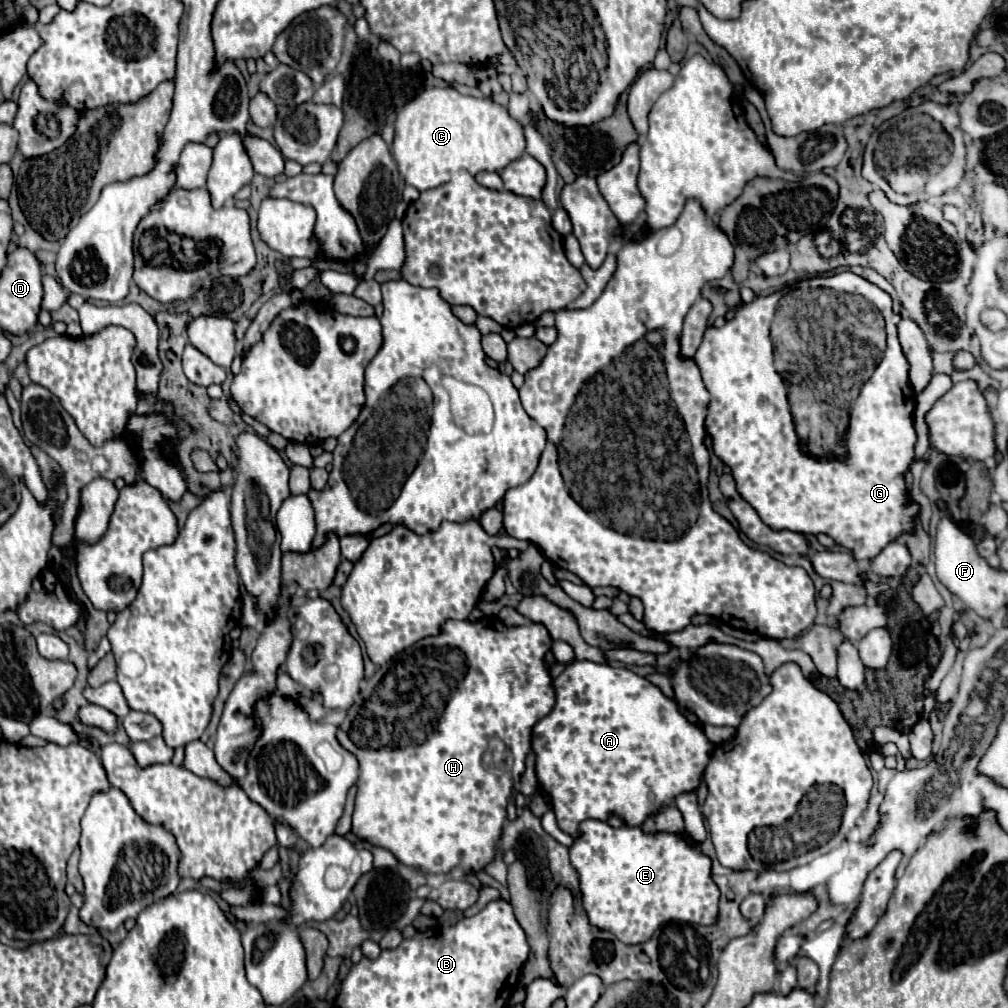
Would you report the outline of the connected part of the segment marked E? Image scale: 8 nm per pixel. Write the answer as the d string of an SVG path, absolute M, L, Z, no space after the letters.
M583 820L583 824L579 824L579 836L569 848L569 856L579 874L581 898L589 924L597 926L599 930L613 932L629 946L651 940L653 932L665 922L683 920L711 926L719 916L719 888L711 878L711 858L705 856L697 844L689 842L683 834L647 834L639 826L613 828L601 820Z

